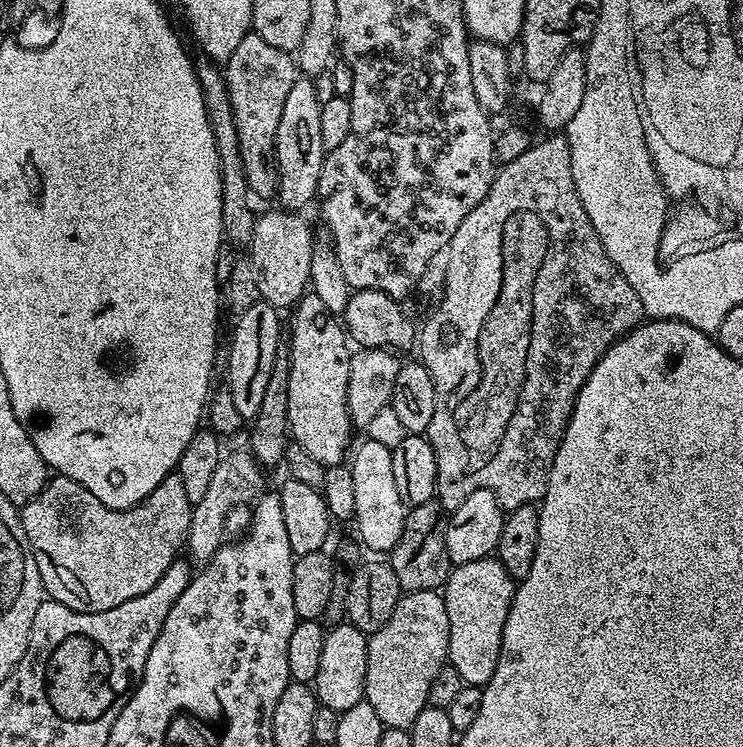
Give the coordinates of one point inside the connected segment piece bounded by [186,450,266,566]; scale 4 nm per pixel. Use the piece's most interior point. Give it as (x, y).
(239, 479)

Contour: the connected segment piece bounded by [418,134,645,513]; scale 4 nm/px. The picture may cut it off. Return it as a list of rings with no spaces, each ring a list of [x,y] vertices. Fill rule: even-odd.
[[[548,134],[541,144],[533,143],[518,158],[507,161],[497,171],[492,179],[490,190],[466,218],[458,225],[458,230],[450,238],[446,249],[448,265],[444,268],[444,297],[440,305],[428,316],[428,321],[418,328],[418,349],[420,348],[419,363],[430,370],[430,378],[434,378],[434,418],[430,418],[430,426],[426,433],[430,446],[434,450],[434,462],[438,466],[436,475],[436,495],[441,509],[451,510],[462,506],[474,490],[490,490],[500,499],[500,506],[505,513],[513,512],[523,504],[536,504],[543,500],[548,485],[550,466],[554,462],[554,454],[558,454],[558,446],[564,437],[568,419],[576,405],[576,396],[582,390],[590,370],[606,354],[606,350],[616,340],[621,340],[645,319],[644,307],[634,294],[634,286],[626,282],[626,278],[610,262],[586,210],[582,206],[582,198],[578,198],[578,190],[574,186],[572,167],[570,166],[570,142],[567,135]],[[526,338],[532,338],[534,344],[534,364],[532,364],[532,388],[524,390],[526,384],[526,368],[528,368],[528,348]]]

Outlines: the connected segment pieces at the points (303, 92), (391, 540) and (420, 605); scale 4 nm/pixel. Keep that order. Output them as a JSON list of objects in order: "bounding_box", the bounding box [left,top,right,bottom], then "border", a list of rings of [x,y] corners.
[{"bounding_box":[276,78,326,210],"border":[[[298,78],[294,86],[290,86],[290,94],[286,94],[286,106],[282,106],[282,118],[278,118],[278,134],[276,135],[276,165],[280,171],[280,187],[278,200],[288,210],[304,210],[304,207],[317,199],[316,187],[320,181],[320,171],[324,165],[326,153],[322,146],[322,104],[318,98],[315,83],[308,78]]]},{"bounding_box":[350,438,406,554],"border":[[[369,438],[364,442],[365,444],[357,450],[356,457],[354,452],[350,460],[354,474],[354,510],[356,511],[354,525],[356,524],[357,532],[355,535],[359,543],[367,551],[369,548],[372,554],[388,554],[398,542],[398,538],[402,538],[406,501],[398,490],[398,482],[394,482],[392,449]]]},{"bounding_box":[364,591,450,729],"border":[[[439,591],[404,592],[398,606],[394,606],[394,614],[386,618],[386,626],[368,636],[364,699],[370,706],[374,706],[374,711],[385,728],[411,729],[414,718],[418,718],[418,714],[422,714],[422,710],[428,707],[430,686],[438,670],[442,670],[442,666],[448,663],[449,646],[450,618],[446,618],[446,602],[443,595]]]}]

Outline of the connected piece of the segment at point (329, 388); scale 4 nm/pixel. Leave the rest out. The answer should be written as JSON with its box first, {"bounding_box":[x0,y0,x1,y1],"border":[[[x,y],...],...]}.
{"bounding_box":[288,294,354,468],"border":[[[315,294],[301,296],[292,314],[288,430],[294,443],[302,446],[302,450],[306,450],[306,454],[310,454],[314,462],[329,468],[335,464],[345,463],[349,455],[348,443],[354,435],[346,402],[353,349],[350,347],[350,337],[343,323],[328,309],[326,302],[322,302],[322,298],[318,298]]]}

